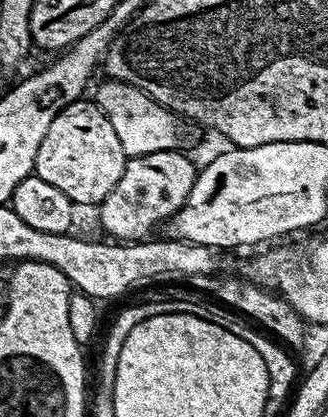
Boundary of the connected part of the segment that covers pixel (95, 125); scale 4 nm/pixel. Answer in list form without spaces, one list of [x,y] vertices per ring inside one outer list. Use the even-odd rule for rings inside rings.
[[[79,99],[64,107],[64,111],[60,111],[56,119],[52,119],[52,127],[48,127],[48,135],[44,135],[44,143],[40,143],[40,151],[36,151],[34,173],[53,187],[58,187],[75,206],[97,206],[109,195],[112,187],[120,183],[120,175],[124,171],[127,160],[124,147],[120,147],[120,139],[116,131],[112,131],[112,123],[108,123],[101,109],[93,100]]]

